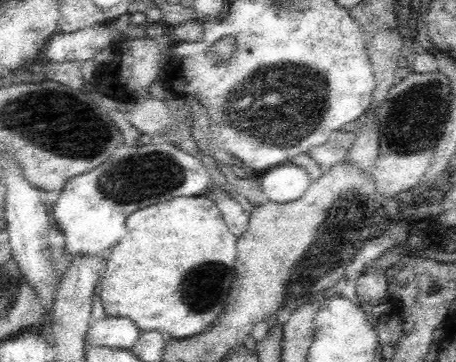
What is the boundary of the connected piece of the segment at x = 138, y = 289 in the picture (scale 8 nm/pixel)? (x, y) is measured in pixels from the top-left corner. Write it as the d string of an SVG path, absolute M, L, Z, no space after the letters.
M204 196L174 198L136 210L126 220L126 234L110 248L101 274L100 294L106 315L130 318L141 331L158 331L176 339L200 334L219 318L230 284L236 279L237 238L229 232L218 205Z

